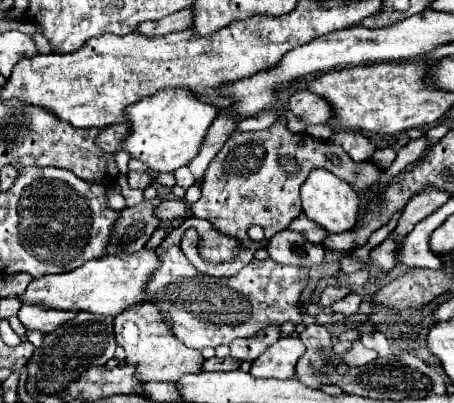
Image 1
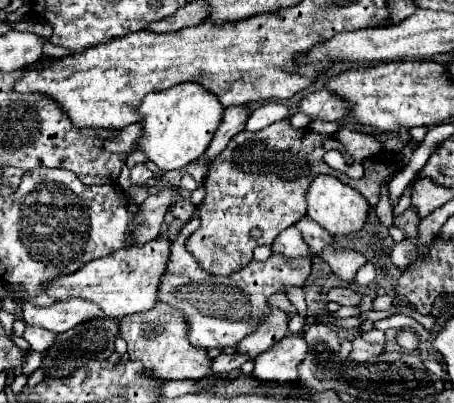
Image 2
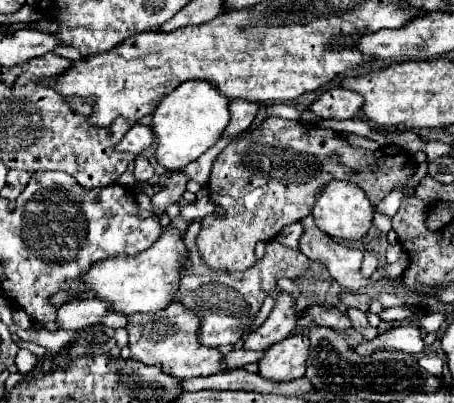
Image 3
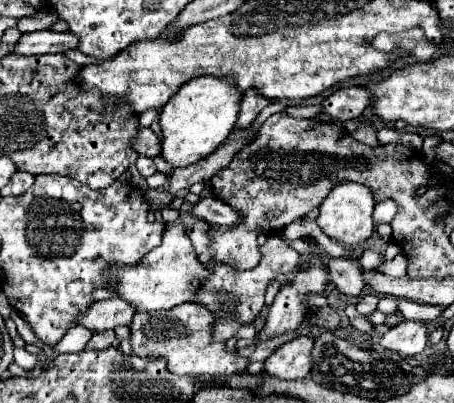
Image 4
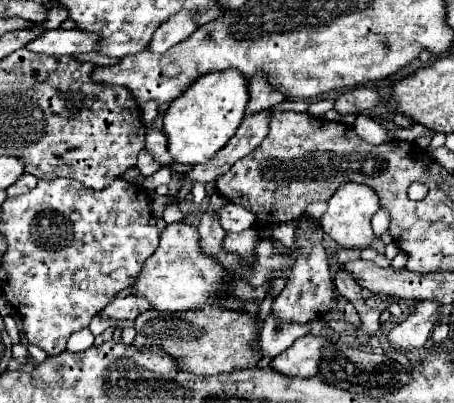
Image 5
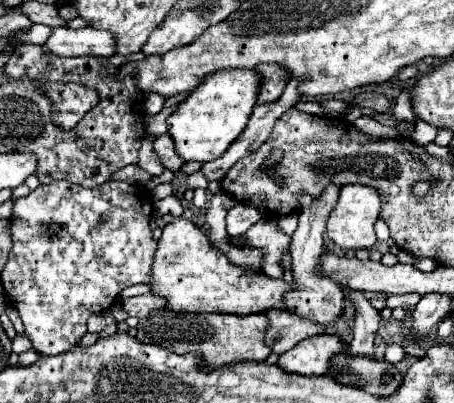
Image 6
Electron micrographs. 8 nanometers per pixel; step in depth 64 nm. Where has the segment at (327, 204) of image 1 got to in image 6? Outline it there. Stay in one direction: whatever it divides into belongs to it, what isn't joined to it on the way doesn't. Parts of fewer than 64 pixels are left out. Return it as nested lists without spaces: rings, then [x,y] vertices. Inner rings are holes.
[[[348,184],[340,188],[340,196],[336,206],[330,212],[330,218],[326,222],[328,236],[334,244],[338,244],[344,250],[360,250],[360,248],[372,248],[376,244],[376,234],[374,234],[374,222],[380,214],[380,196],[374,188],[370,186],[360,186],[360,184]]]

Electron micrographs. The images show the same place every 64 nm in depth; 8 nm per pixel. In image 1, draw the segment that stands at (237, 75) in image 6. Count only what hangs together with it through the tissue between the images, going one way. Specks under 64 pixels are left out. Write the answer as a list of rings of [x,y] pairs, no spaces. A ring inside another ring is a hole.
[[[178,88],[162,90],[156,96],[148,96],[126,108],[126,124],[130,128],[130,134],[122,142],[122,150],[128,152],[130,158],[144,162],[152,172],[172,172],[180,166],[186,166],[196,156],[196,152],[200,150],[200,140],[204,140],[204,132],[208,130],[216,114],[218,114],[216,106],[198,100],[192,92],[178,90]]]

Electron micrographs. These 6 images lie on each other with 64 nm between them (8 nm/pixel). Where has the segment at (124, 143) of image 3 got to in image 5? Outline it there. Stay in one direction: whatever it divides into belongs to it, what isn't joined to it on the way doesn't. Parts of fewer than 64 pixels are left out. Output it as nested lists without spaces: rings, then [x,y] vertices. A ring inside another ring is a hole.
[[[146,130],[146,146],[144,146],[144,150],[146,150],[158,164],[170,164],[170,160],[168,160],[168,150],[164,148],[164,144],[166,144],[164,132]]]

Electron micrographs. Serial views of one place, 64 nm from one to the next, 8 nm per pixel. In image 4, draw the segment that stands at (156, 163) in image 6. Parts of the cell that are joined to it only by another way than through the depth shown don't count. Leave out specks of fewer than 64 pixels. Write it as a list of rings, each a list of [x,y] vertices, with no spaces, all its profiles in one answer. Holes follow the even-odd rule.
[[[138,156],[138,160],[136,160],[136,168],[138,168],[138,172],[144,176],[144,178],[148,178],[148,176],[152,176],[154,172],[156,172],[156,166],[154,166],[154,162],[152,162],[152,158],[148,158],[148,156]]]

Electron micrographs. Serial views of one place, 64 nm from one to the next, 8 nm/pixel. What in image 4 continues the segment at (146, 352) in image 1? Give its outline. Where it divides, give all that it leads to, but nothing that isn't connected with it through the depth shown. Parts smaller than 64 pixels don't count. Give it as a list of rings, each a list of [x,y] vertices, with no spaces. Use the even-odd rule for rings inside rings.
[[[186,302],[168,312],[136,312],[130,324],[132,352],[140,358],[164,358],[168,372],[176,376],[230,376],[242,372],[248,360],[236,360],[236,352],[226,352],[224,342],[210,338],[212,314],[198,304]]]

